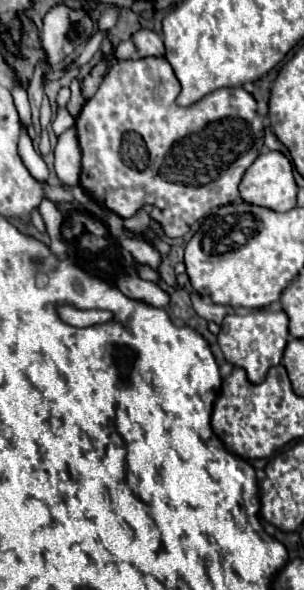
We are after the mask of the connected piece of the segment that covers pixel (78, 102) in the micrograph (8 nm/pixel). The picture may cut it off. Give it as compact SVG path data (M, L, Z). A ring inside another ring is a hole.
M72 81L70 91L72 91L72 97L70 97L70 101L68 101L68 111L70 111L70 115L72 115L74 119L78 119L82 107L84 107L84 103L86 103L86 97L82 95L78 81Z

